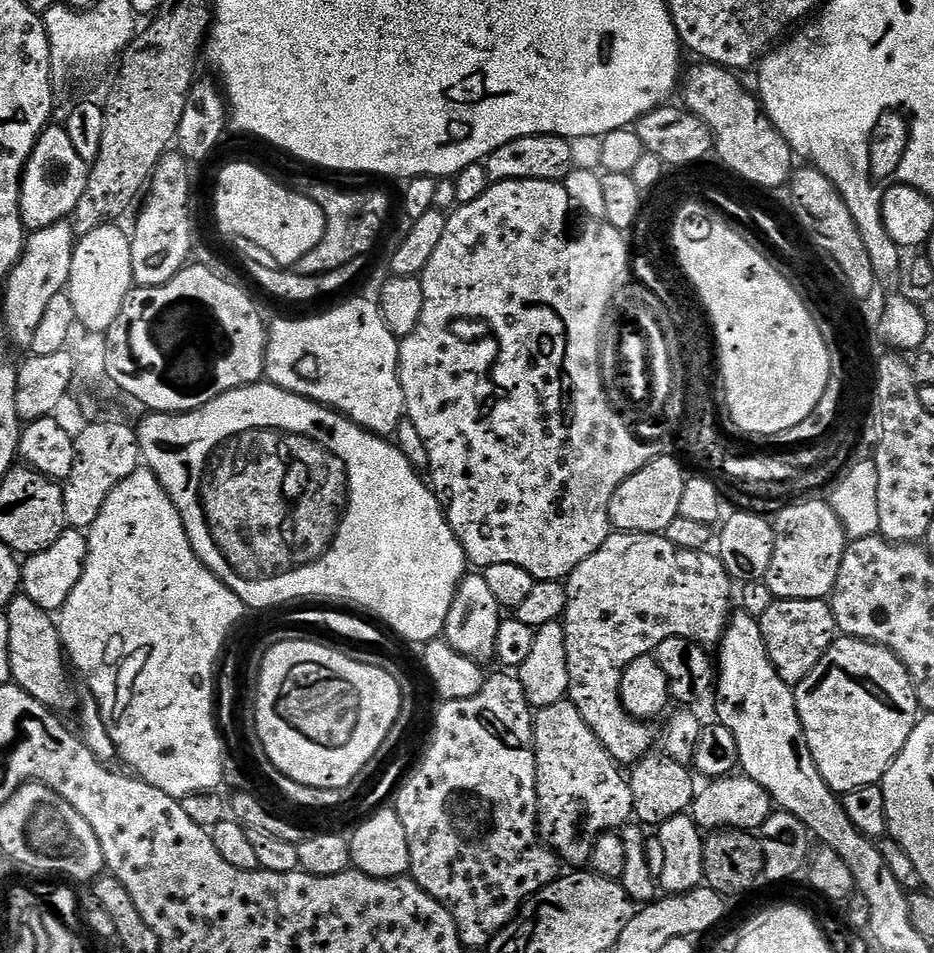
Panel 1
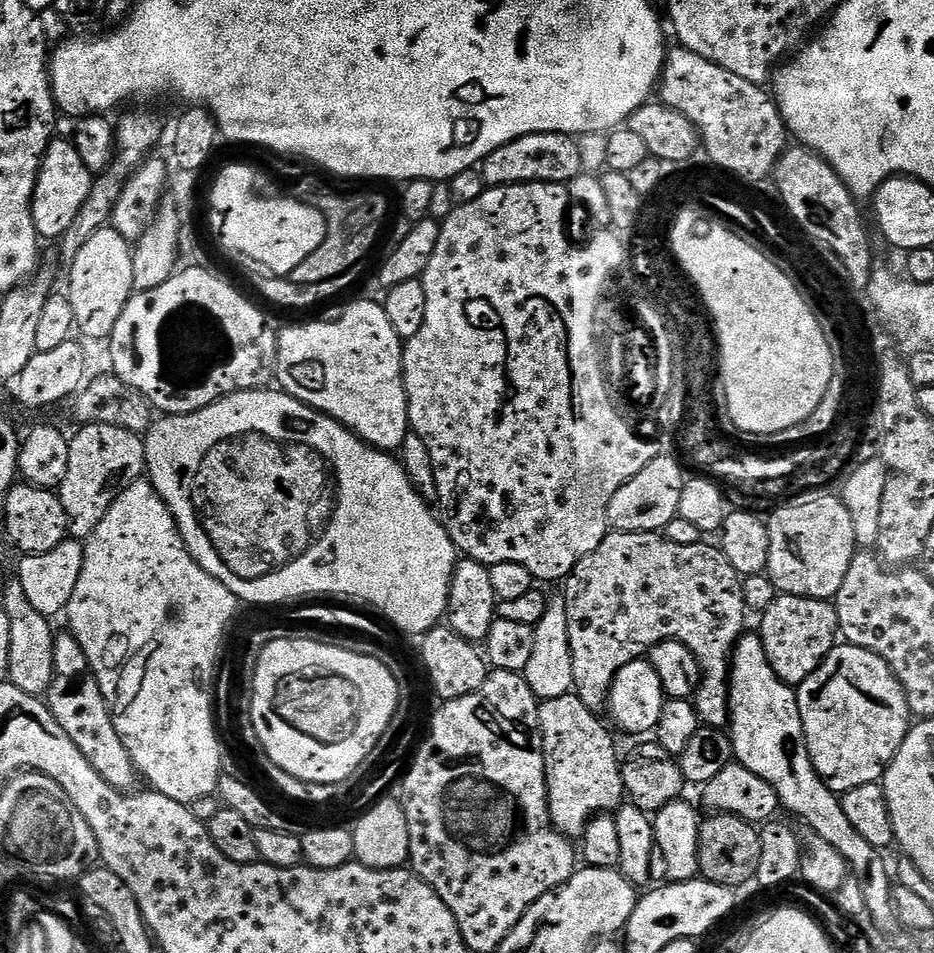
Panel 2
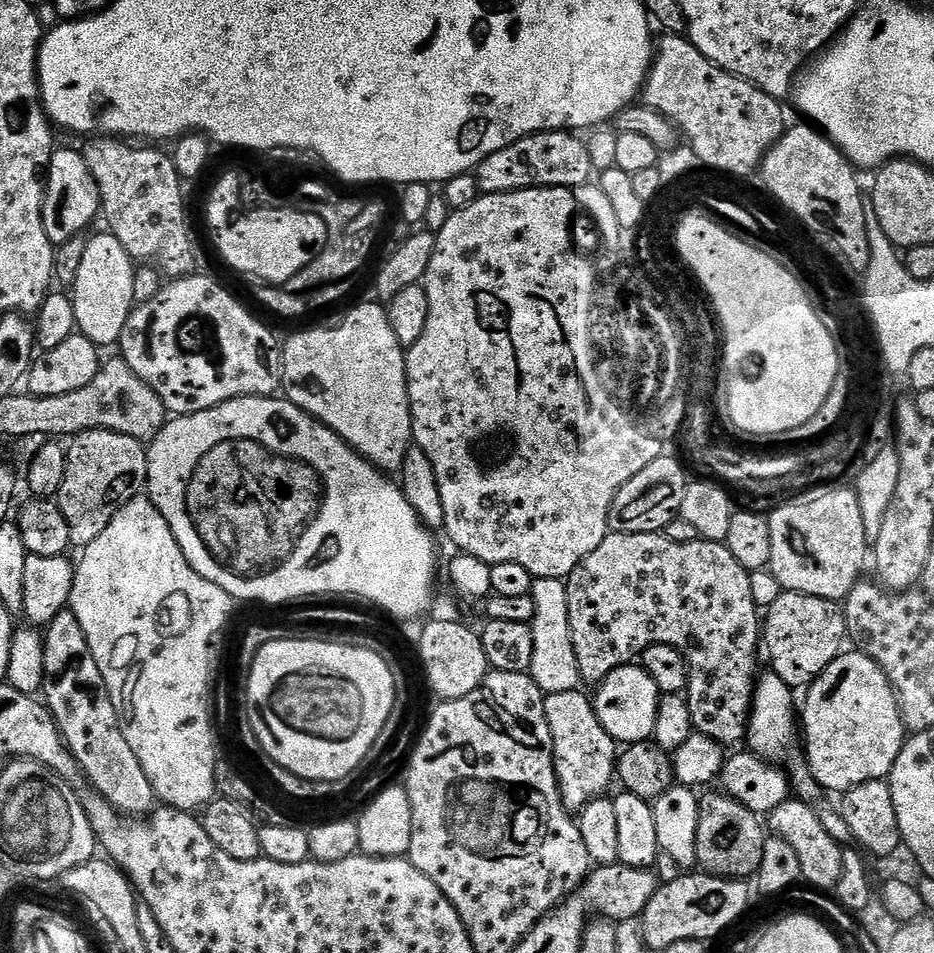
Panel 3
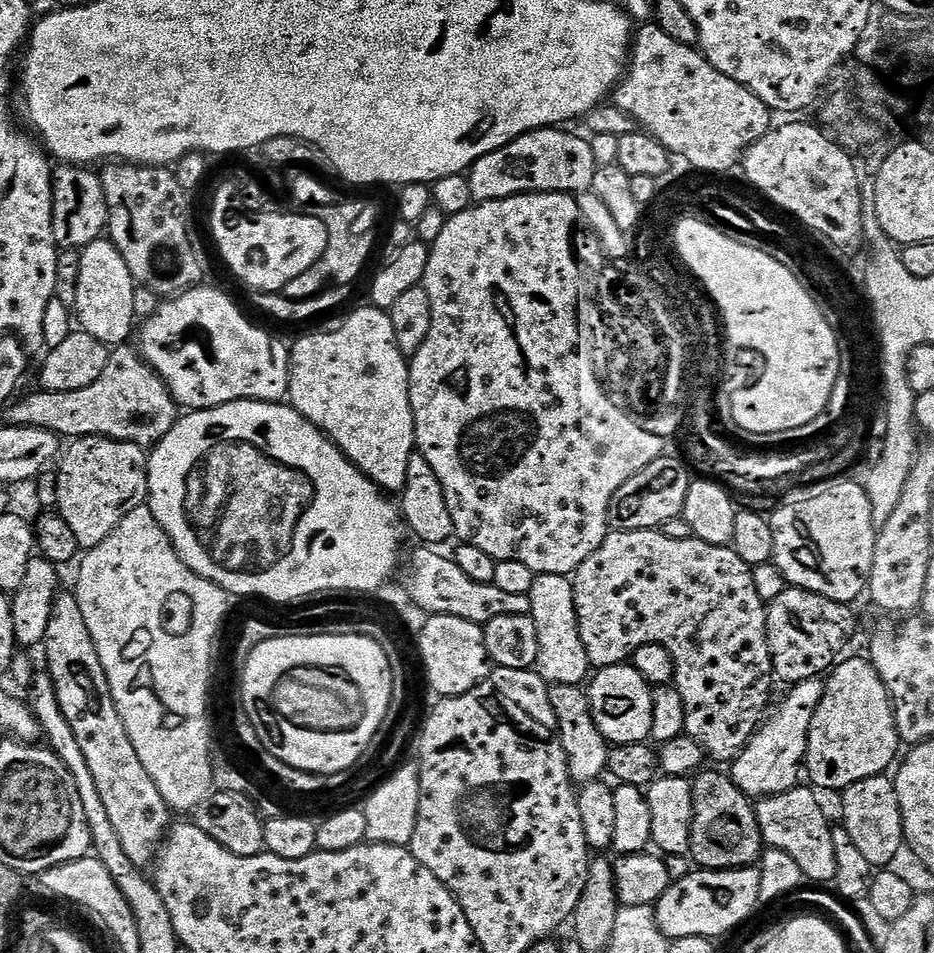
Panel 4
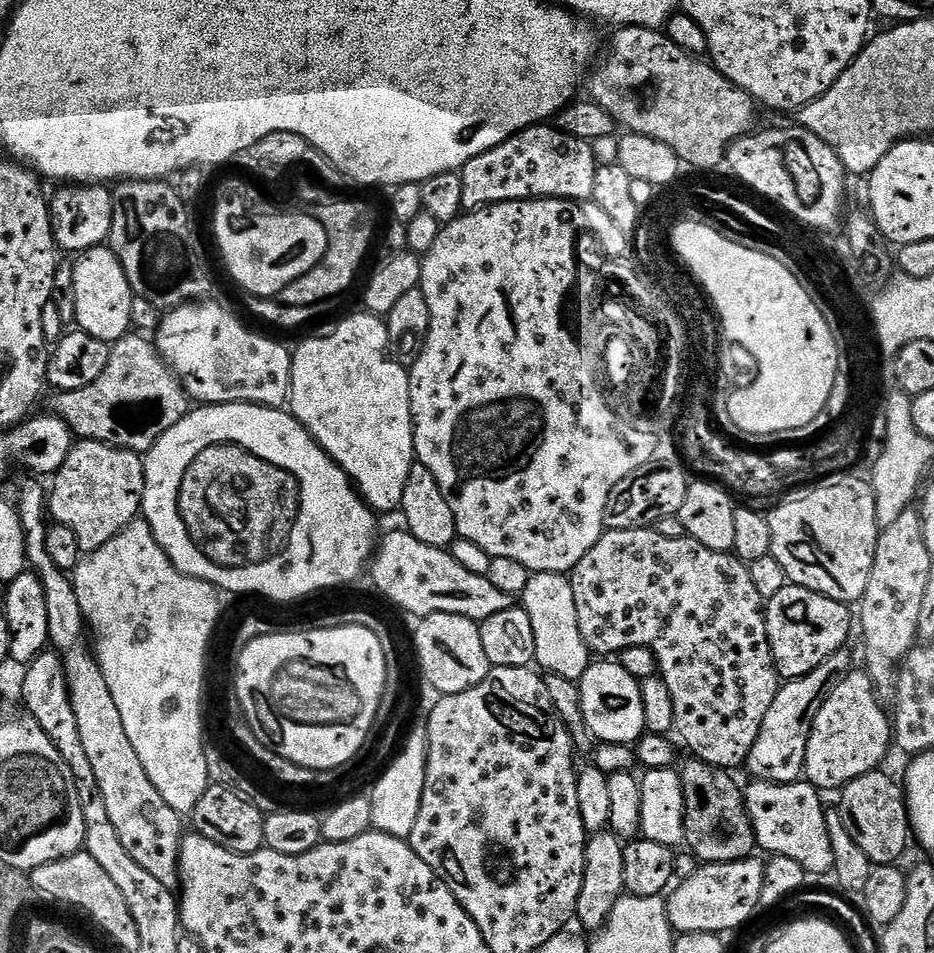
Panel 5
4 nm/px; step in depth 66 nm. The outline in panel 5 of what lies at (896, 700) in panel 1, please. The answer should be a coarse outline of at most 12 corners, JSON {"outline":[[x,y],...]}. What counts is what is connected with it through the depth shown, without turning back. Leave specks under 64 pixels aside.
{"outline":[[849,672],[810,730],[803,775],[839,790],[894,744],[872,679]]}

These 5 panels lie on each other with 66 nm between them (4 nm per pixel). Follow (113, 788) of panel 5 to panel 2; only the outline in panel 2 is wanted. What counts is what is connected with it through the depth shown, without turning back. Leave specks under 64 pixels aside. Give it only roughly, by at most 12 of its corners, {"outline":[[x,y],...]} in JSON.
{"outline":[[78,638],[54,639],[46,703],[121,790],[136,767]]}

